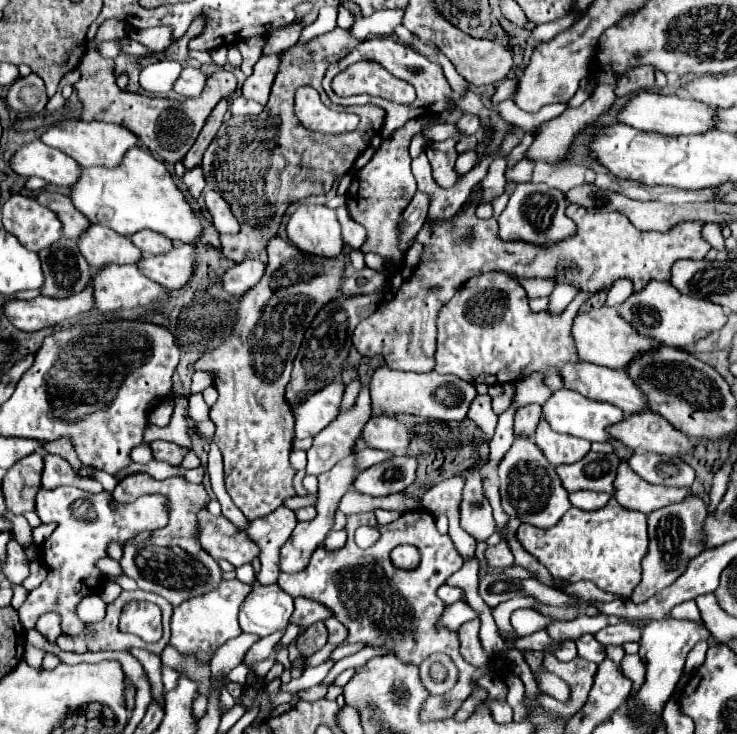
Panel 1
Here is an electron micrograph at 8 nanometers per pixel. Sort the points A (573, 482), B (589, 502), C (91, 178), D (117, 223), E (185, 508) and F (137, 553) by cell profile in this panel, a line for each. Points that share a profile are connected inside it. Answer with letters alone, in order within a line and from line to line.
A
B
C D
E F

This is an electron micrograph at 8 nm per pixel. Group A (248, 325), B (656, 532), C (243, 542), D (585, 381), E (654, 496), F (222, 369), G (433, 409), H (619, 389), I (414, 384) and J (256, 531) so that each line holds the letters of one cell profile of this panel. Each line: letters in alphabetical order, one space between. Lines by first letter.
A F
B
C
D H
E
G I
J

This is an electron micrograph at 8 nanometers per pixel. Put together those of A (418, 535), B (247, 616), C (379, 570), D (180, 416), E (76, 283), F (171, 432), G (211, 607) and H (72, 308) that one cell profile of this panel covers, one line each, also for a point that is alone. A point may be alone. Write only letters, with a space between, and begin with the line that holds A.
A C
B
D F
E
G
H

